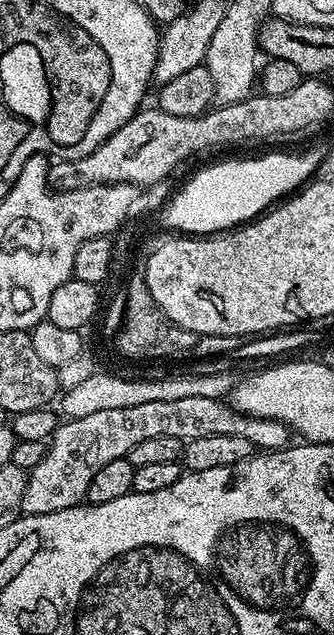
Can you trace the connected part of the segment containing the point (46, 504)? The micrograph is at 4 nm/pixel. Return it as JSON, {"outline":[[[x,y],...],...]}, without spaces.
{"outline":[[[194,395],[191,399],[159,399],[159,403],[139,403],[135,407],[94,411],[92,415],[65,419],[58,424],[43,459],[28,470],[22,514],[47,515],[82,504],[87,487],[91,487],[91,479],[95,479],[95,474],[106,463],[128,457],[131,447],[146,439],[155,439],[158,435],[175,435],[175,439],[182,443],[207,435],[240,435],[243,439],[251,439],[251,443],[261,451],[283,449],[291,441],[291,431],[283,423],[249,417],[219,397],[202,399],[200,395]]]}

